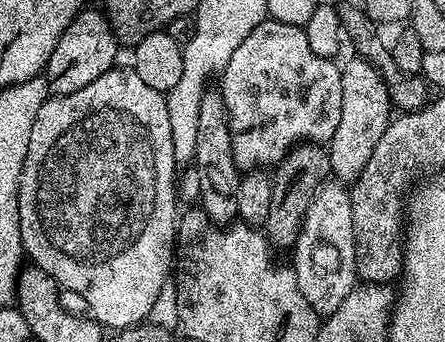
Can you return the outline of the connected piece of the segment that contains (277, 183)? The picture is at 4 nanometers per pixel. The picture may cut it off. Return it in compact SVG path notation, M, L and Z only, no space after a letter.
M312 142L297 144L272 169L271 210L264 222L263 231L269 237L269 243L274 249L289 250L297 243L301 233L301 223L307 214L307 206L311 206L315 194L330 176L328 151L322 145Z

